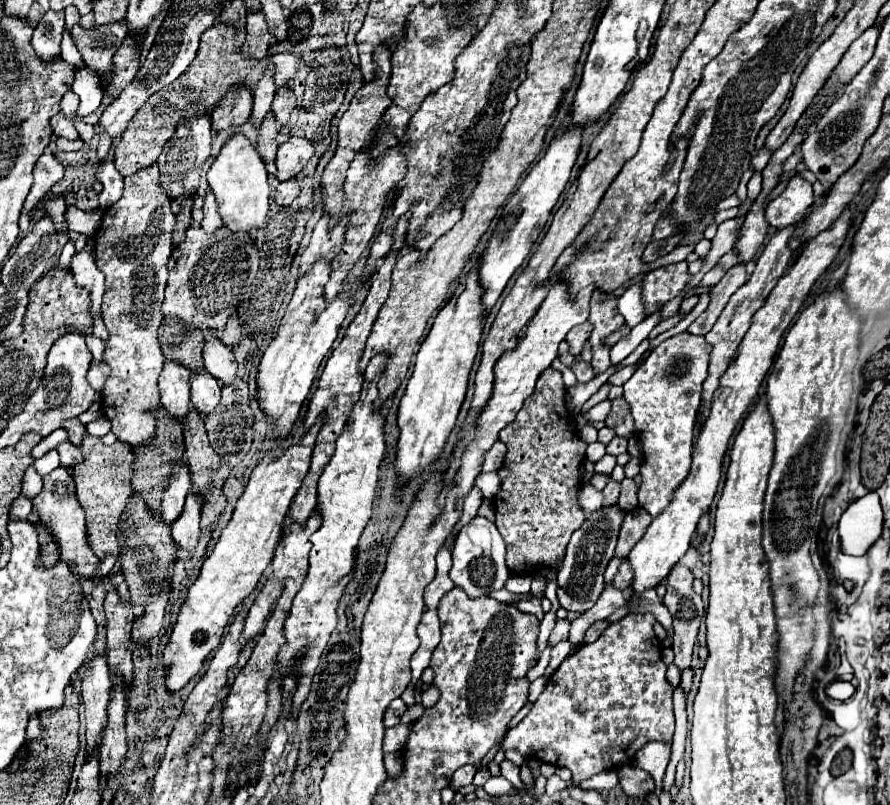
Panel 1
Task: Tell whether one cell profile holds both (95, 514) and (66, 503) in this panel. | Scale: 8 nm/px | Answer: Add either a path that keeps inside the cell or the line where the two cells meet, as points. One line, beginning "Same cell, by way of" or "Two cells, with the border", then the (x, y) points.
Two cells, with the border (73, 475), (77, 500), (85, 511), (88, 543), (92, 551), (100, 559), (100, 568), (95, 576)

